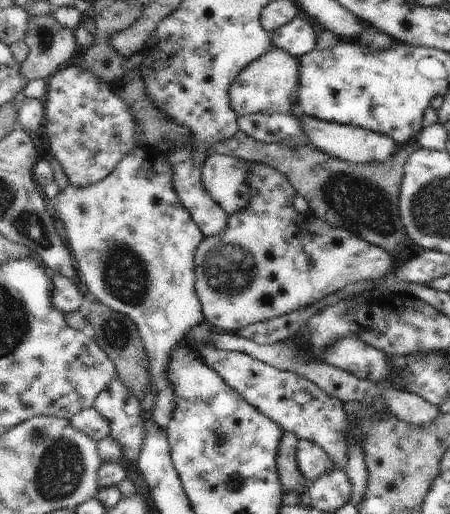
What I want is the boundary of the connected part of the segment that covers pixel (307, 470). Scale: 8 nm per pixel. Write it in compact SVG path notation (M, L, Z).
M301 439L297 446L296 462L300 474L310 483L331 468L331 460L323 448L308 439Z

